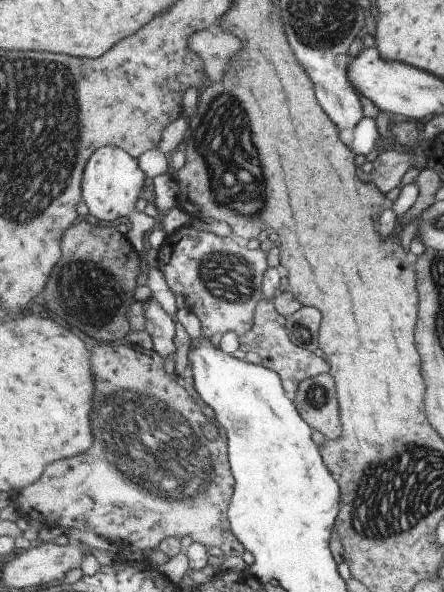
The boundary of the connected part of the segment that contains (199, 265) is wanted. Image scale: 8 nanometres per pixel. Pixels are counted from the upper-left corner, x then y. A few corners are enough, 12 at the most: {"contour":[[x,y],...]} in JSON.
{"contour":[[178,228],[158,268],[208,338],[248,334],[266,252]]}

